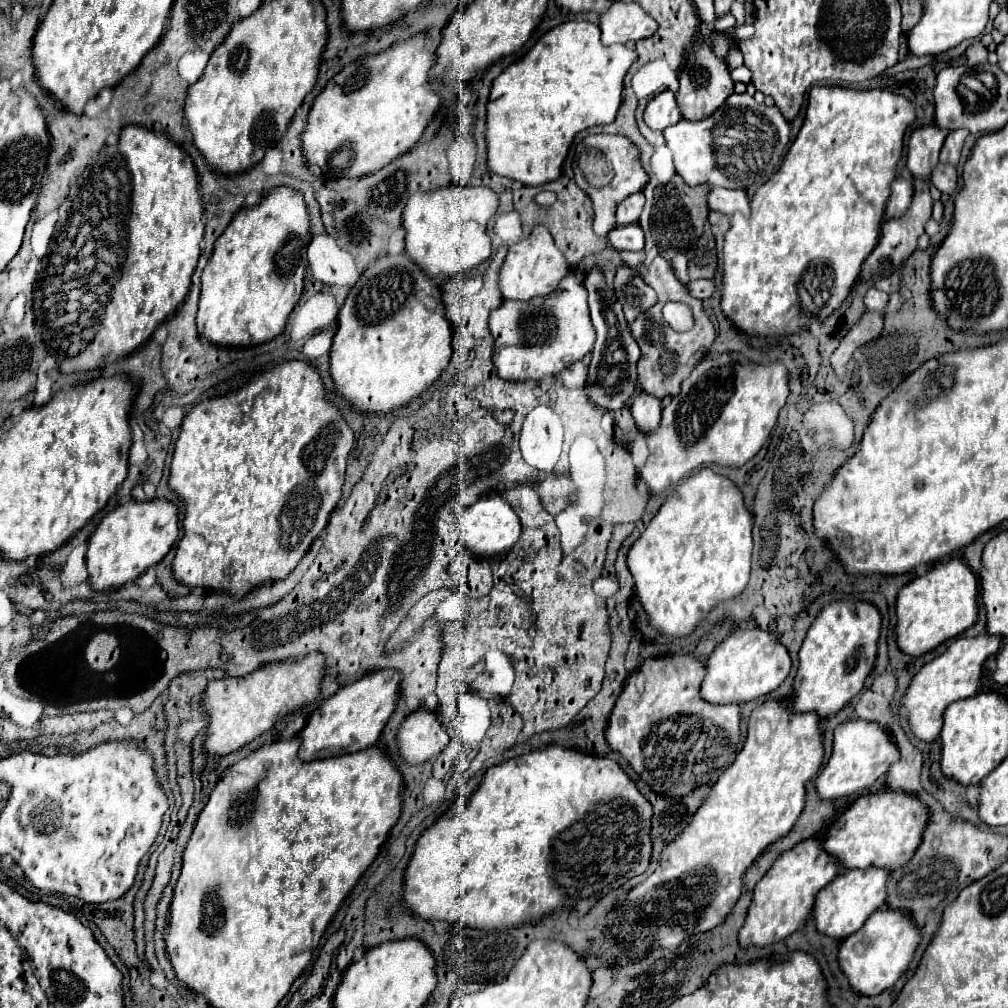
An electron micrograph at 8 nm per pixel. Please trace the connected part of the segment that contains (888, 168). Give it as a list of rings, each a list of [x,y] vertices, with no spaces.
[[[815,85],[809,93],[809,107],[805,113],[803,127],[797,135],[797,139],[791,143],[783,165],[779,167],[777,175],[773,175],[769,181],[759,185],[755,189],[755,195],[751,199],[751,215],[741,217],[739,213],[731,217],[731,227],[725,233],[723,241],[723,289],[721,289],[721,309],[723,313],[735,323],[739,333],[743,333],[749,339],[749,345],[755,349],[765,349],[773,339],[781,335],[791,335],[801,329],[809,329],[811,321],[825,321],[829,315],[833,315],[847,295],[851,293],[853,283],[857,281],[861,273],[861,265],[867,259],[867,255],[875,249],[879,239],[879,223],[885,209],[885,199],[889,197],[889,183],[895,179],[895,169],[901,159],[901,141],[905,135],[905,127],[915,119],[915,107],[911,101],[907,101],[901,95],[895,95],[885,89],[873,89],[873,91],[855,91],[855,89],[843,89],[843,87],[823,87]]]

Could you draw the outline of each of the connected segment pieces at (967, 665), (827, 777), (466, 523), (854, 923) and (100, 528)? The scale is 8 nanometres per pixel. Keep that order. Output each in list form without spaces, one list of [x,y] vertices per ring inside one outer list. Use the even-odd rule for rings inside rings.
[[[981,635],[975,639],[957,639],[951,643],[951,647],[941,653],[937,659],[929,661],[921,667],[921,671],[913,677],[911,685],[907,687],[901,705],[907,711],[907,723],[909,729],[921,739],[921,741],[935,741],[941,733],[941,713],[955,701],[973,697],[979,689],[981,677],[983,677],[983,663],[989,655],[995,655],[999,651],[999,639],[991,635]]]
[[[847,721],[839,725],[833,733],[833,751],[825,767],[815,777],[815,789],[819,797],[827,801],[859,793],[875,783],[879,777],[883,777],[891,763],[897,761],[897,757],[897,745],[881,725],[867,721]]]
[[[499,493],[483,495],[457,519],[457,535],[465,547],[487,547],[487,557],[497,557],[509,553],[521,535],[521,523],[515,509]]]
[[[851,869],[835,877],[829,885],[825,885],[825,889],[817,893],[815,905],[813,905],[817,931],[833,939],[845,939],[847,935],[861,929],[861,925],[867,921],[867,917],[873,911],[885,907],[887,875],[889,871],[885,869]]]
[[[129,499],[115,511],[107,513],[91,535],[85,555],[89,585],[93,587],[93,591],[121,587],[129,581],[135,581],[149,567],[157,565],[171,551],[175,539],[179,537],[177,523],[177,507],[165,499],[143,503]]]

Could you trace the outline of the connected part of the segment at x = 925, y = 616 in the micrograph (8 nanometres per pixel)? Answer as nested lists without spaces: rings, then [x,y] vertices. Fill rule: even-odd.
[[[949,559],[945,563],[937,563],[925,575],[915,577],[911,583],[907,583],[897,593],[895,613],[897,613],[895,633],[897,633],[899,649],[911,657],[921,657],[927,651],[941,645],[943,641],[961,635],[965,629],[969,629],[975,623],[977,619],[977,579],[963,559]]]

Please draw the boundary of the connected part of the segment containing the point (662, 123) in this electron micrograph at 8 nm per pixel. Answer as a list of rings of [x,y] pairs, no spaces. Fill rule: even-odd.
[[[669,89],[657,93],[649,101],[649,105],[645,109],[645,121],[647,121],[647,125],[651,129],[663,131],[665,127],[677,123],[679,119],[681,119],[681,111],[677,107],[677,101],[675,101],[673,91],[669,91]]]

